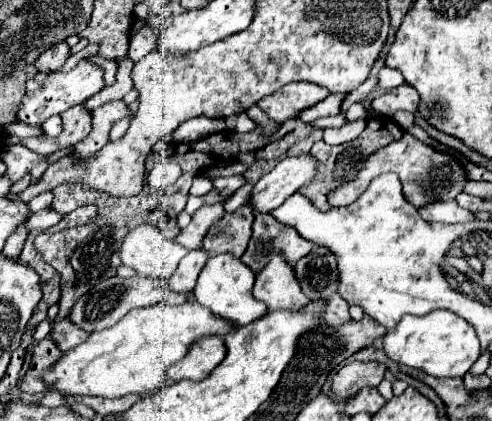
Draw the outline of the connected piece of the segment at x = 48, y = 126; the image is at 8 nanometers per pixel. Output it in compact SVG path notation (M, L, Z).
M60 116L48 118L48 122L44 122L42 128L46 130L46 134L48 134L50 138L56 138L56 136L62 132L62 118L60 118Z

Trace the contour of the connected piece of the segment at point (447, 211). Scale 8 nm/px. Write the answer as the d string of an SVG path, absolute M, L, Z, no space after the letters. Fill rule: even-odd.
M432 202L418 210L420 216L424 216L428 222L470 222L476 220L476 216L464 208L460 208L456 202Z

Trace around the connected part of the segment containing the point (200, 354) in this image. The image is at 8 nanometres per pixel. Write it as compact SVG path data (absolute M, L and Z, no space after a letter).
M218 336L202 338L200 342L192 344L192 350L188 350L186 358L176 362L176 366L170 366L166 376L176 380L200 380L206 378L226 356L224 340Z

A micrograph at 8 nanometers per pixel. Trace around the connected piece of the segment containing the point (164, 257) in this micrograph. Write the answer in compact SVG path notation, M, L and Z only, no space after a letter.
M144 224L126 236L120 248L120 260L122 264L132 266L140 276L160 278L166 282L186 252L184 246L164 238L158 228Z

